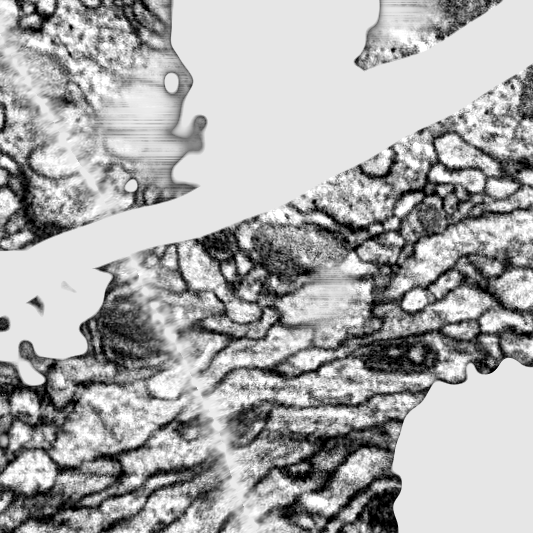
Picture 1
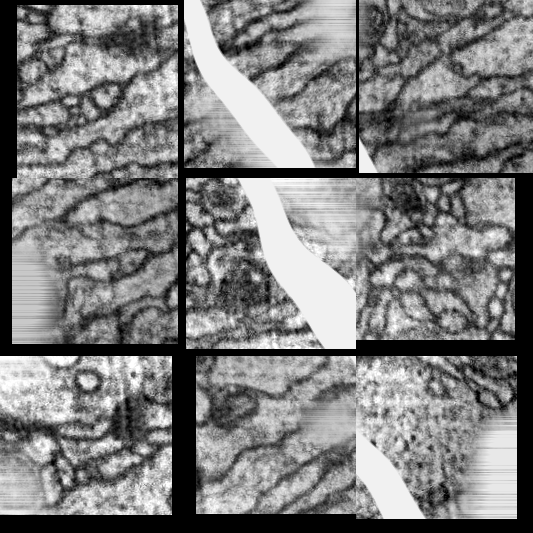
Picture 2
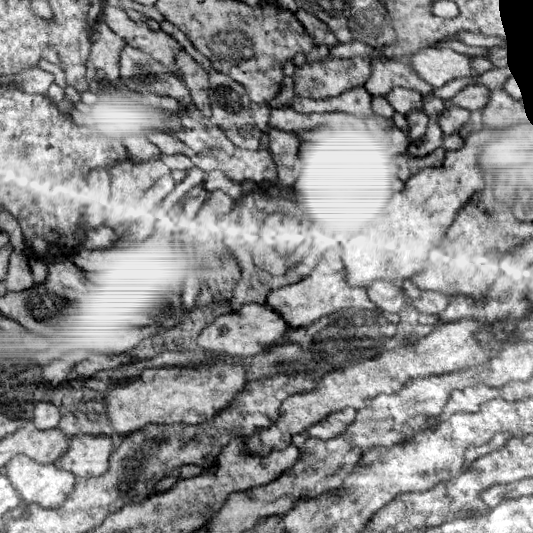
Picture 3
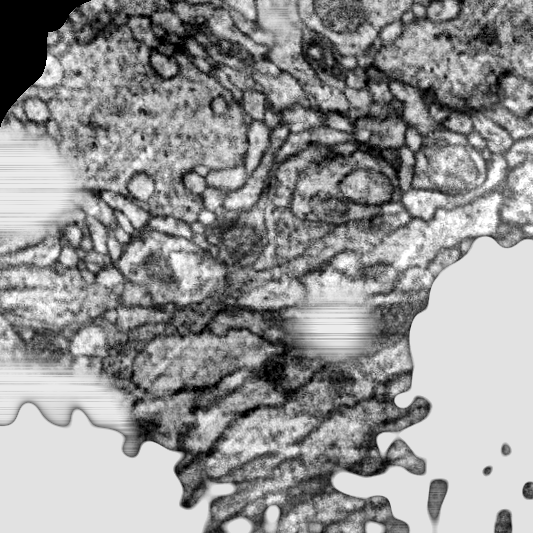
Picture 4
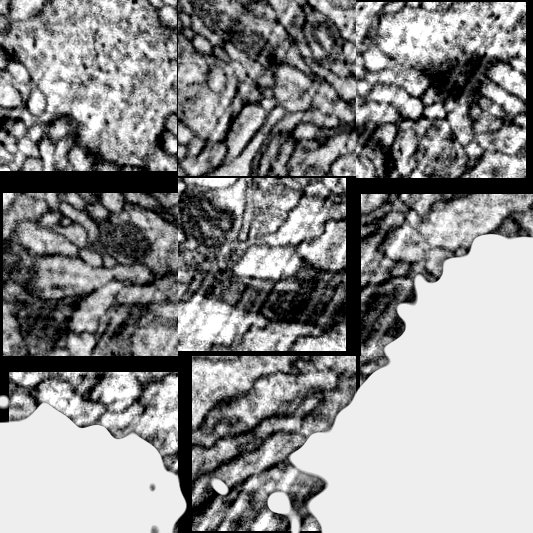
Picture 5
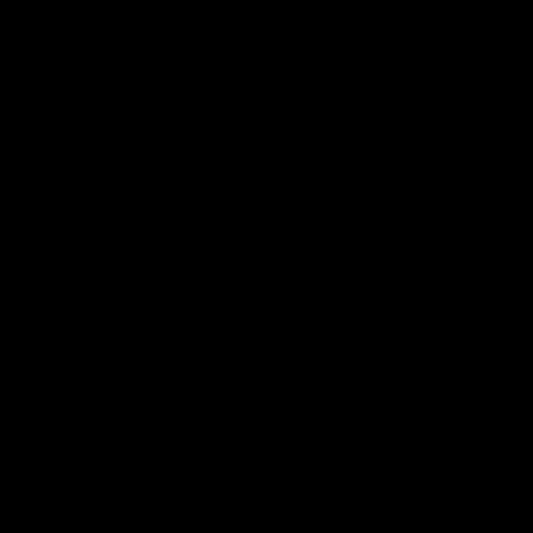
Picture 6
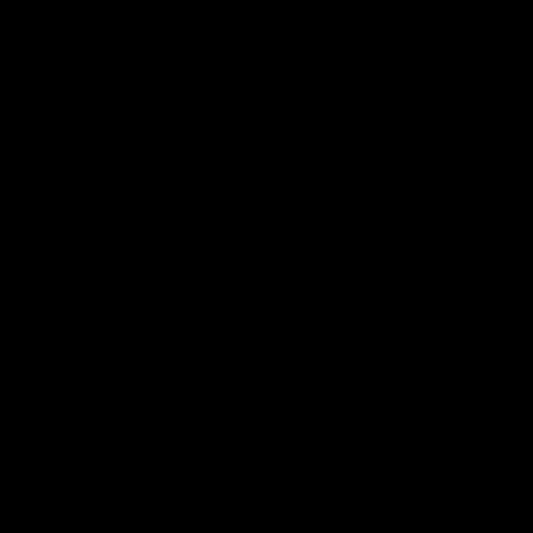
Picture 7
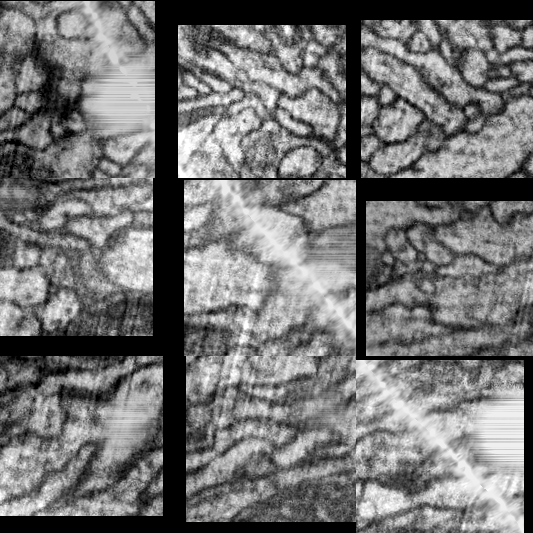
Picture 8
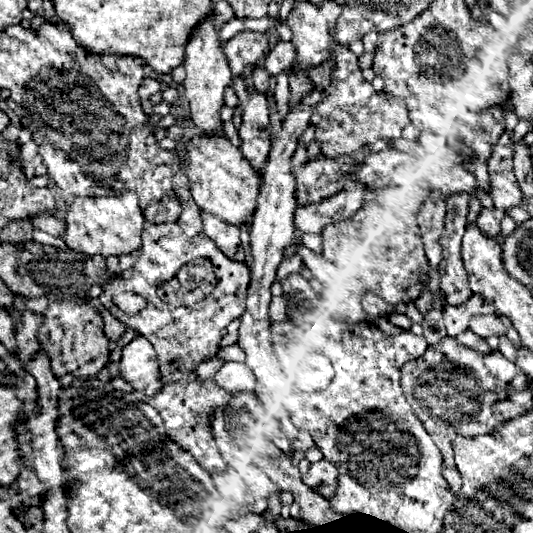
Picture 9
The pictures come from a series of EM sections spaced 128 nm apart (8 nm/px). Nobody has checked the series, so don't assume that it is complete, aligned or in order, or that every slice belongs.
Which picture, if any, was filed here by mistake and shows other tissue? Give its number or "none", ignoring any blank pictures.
9

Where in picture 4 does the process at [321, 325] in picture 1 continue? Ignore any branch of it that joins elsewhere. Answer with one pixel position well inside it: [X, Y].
[417, 245]

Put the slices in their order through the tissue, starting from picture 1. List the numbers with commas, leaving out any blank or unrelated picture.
1, 2, 4, 5, 3, 8

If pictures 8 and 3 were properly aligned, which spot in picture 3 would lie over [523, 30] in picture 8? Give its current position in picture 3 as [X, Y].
[457, 59]

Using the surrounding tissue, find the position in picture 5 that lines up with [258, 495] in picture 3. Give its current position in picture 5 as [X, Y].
[302, 428]

